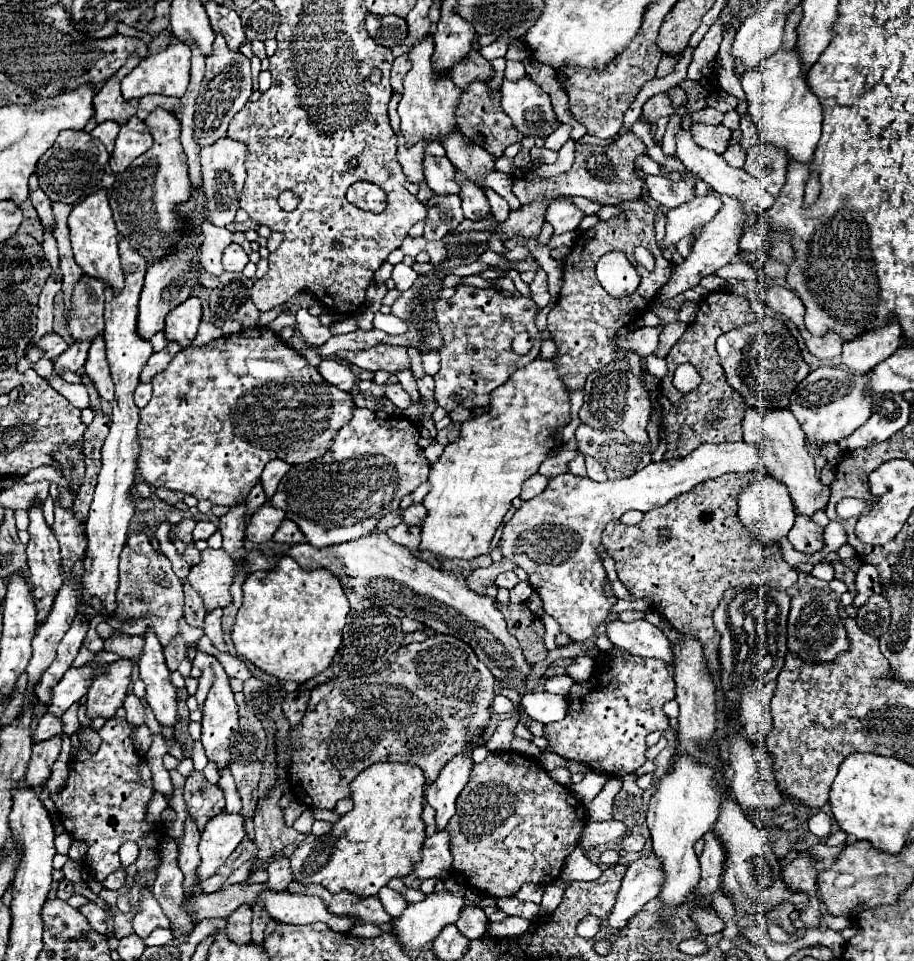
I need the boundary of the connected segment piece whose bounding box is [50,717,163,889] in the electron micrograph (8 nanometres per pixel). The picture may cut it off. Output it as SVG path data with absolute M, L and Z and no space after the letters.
M108 719L100 727L102 745L96 753L90 753L86 749L86 743L80 743L76 751L72 751L72 763L68 771L66 785L58 793L50 793L50 799L54 801L64 829L76 839L84 841L88 845L88 853L84 859L84 869L96 879L104 881L110 873L118 871L122 867L118 849L126 841L134 841L140 845L140 855L136 863L126 867L126 875L132 877L134 873L140 873L138 883L148 881L148 887L156 879L158 859L156 859L156 847L159 847L163 839L161 826L150 827L146 823L146 807L148 801L154 795L152 789L152 775L150 767L144 757L140 757L130 741L132 727L124 719Z

